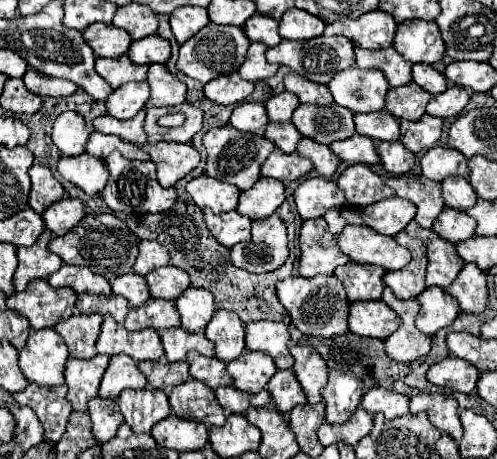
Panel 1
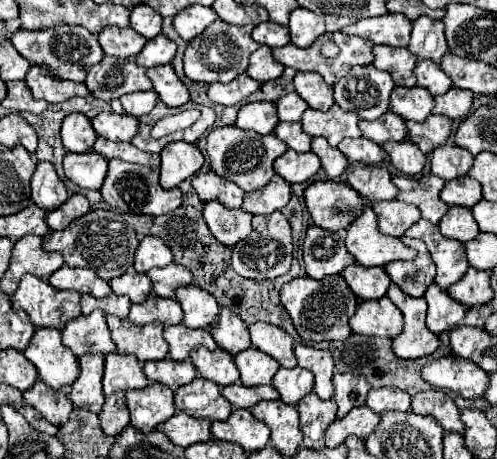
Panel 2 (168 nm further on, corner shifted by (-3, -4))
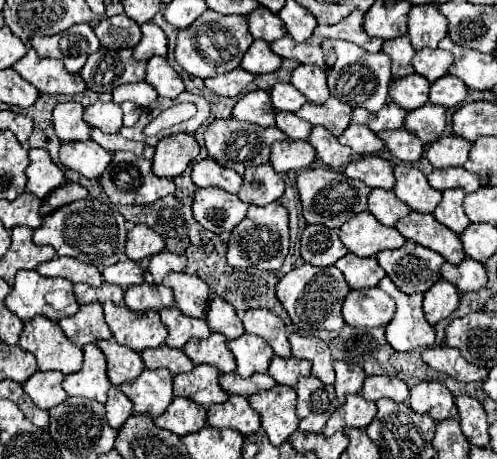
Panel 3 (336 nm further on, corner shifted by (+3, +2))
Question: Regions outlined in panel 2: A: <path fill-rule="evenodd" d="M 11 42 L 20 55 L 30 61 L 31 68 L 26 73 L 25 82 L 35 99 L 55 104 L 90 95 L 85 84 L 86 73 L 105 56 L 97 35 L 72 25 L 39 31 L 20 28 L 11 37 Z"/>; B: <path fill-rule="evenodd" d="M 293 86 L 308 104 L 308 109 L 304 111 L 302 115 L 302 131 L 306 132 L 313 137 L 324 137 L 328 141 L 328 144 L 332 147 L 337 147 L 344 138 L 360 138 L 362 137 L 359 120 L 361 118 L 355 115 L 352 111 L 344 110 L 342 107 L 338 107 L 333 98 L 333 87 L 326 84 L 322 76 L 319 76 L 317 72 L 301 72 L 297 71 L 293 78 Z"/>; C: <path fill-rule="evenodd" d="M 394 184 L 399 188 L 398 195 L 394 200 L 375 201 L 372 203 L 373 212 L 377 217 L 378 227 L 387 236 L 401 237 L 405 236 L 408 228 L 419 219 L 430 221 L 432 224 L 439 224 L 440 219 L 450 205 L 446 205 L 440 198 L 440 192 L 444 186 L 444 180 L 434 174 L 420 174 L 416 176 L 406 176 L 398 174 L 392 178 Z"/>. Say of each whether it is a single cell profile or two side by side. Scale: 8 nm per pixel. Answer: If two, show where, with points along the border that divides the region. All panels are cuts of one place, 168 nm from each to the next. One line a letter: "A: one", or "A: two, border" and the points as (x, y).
A: two, border (31, 65), (41, 65), (62, 79), (84, 83)
B: two, border (335, 103), (324, 111), (309, 107)
C: two, border (396, 199), (406, 201), (415, 206), (421, 218)

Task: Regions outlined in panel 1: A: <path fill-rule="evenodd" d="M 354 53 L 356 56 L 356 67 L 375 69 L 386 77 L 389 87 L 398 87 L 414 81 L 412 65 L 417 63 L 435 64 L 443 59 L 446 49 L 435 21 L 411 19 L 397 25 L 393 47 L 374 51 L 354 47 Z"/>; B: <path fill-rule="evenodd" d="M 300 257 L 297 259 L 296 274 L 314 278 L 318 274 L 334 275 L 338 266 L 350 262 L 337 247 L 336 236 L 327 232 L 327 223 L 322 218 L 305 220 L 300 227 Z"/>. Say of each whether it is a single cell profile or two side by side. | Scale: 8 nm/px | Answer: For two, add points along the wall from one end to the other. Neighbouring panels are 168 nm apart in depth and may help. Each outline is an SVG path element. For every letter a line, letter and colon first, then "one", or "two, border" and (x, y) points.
A: two, border (392, 47), (402, 55), (412, 64)
B: one

